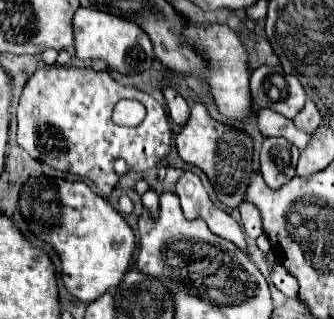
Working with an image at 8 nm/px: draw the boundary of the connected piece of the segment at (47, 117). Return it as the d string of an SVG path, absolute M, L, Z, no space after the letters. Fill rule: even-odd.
M48 67L38 69L26 83L20 105L18 105L18 145L34 159L48 163L50 167L74 173L80 177L86 177L102 195L108 195L114 185L118 183L118 177L114 173L114 161L118 157L126 159L130 169L144 171L148 167L154 167L158 161L162 161L170 151L170 127L164 113L164 107L152 99L148 93L138 91L134 87L122 87L112 77L108 77L106 71L94 71L94 69L80 69L80 67ZM120 99L136 99L146 107L146 119L136 127L118 127L112 121L112 109Z

